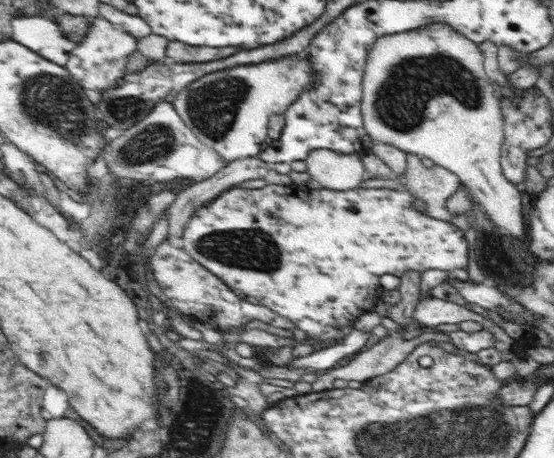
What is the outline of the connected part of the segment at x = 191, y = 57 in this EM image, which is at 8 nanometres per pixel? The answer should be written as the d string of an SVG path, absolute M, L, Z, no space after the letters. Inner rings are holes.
M169 41L166 58L174 63L210 62L220 60L230 54L236 54L240 48L226 46L226 48L210 48L210 46L188 46L182 41Z

